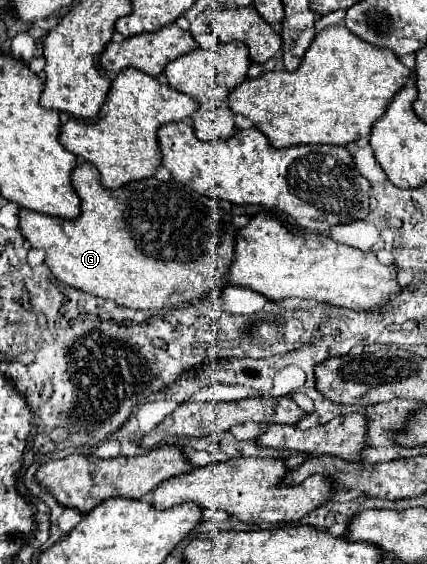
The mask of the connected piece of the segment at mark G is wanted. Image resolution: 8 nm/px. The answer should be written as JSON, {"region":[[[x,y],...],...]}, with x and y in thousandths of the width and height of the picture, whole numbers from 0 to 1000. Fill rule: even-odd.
{"region":[[[208,287],[171,301],[166,323],[190,351],[190,379],[180,387],[105,383],[59,369],[49,369],[44,379],[44,411],[68,426],[73,440],[105,443],[105,468],[143,500],[321,550],[391,546],[475,525],[494,528],[532,507],[522,489],[546,461],[546,422],[555,404],[541,397],[541,379],[513,365],[513,355],[466,348],[452,333],[433,330],[429,358],[429,326],[410,319],[377,323],[368,316],[335,316],[279,337],[251,337],[232,323],[227,298]],[[297,340],[307,340],[302,351],[293,351]]]}

